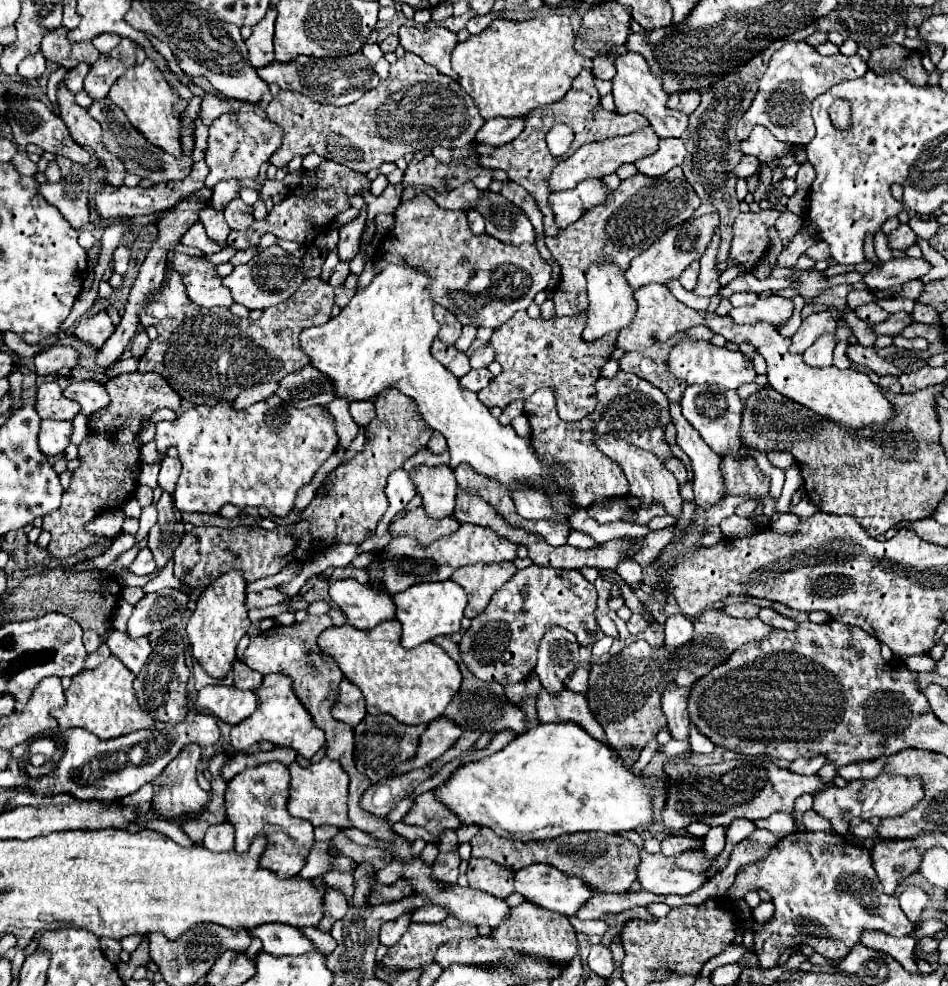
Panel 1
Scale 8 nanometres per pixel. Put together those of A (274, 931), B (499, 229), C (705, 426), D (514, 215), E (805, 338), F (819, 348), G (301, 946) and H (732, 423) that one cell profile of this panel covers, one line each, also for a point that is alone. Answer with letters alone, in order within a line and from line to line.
A G
B D
C H
E
F

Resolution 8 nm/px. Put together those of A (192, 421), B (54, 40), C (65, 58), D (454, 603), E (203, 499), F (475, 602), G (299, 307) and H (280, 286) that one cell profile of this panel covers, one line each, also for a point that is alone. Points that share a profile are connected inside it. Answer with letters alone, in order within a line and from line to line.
A E
B C
D
F
G
H

